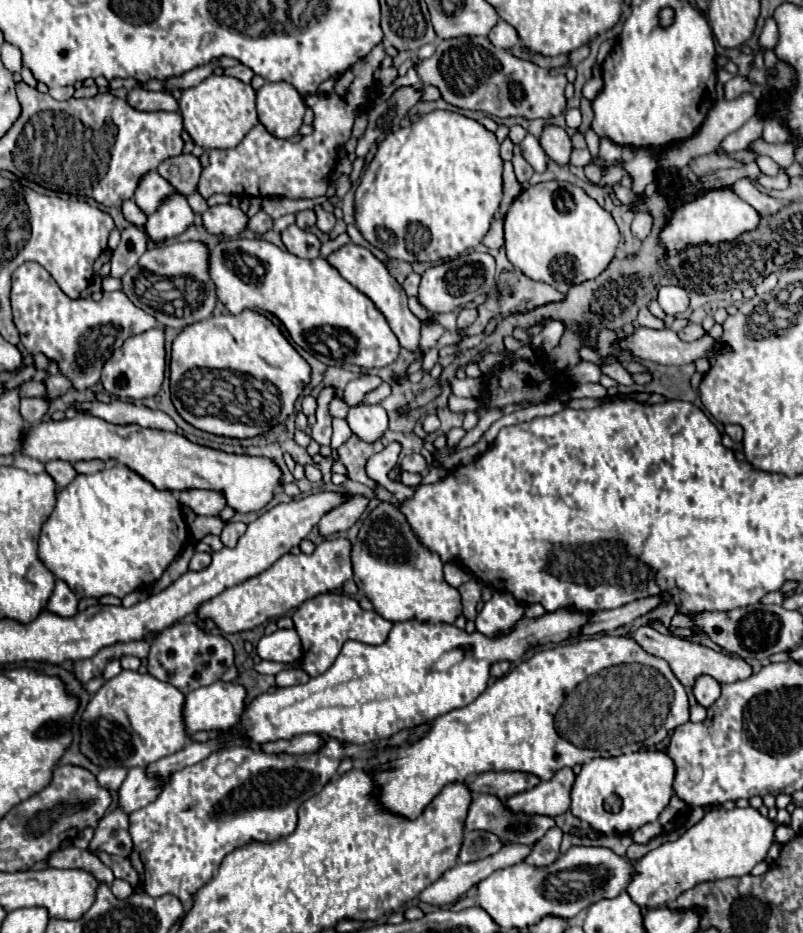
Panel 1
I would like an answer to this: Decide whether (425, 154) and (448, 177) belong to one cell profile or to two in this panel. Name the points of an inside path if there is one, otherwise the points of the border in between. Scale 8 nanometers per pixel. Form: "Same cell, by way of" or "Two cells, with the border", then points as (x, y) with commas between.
Same cell, by way of (423, 170), (446, 180)

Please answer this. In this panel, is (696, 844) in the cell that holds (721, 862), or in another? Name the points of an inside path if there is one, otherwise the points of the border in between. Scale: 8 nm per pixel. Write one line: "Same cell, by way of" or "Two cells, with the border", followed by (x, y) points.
Same cell, by way of (709, 851)

